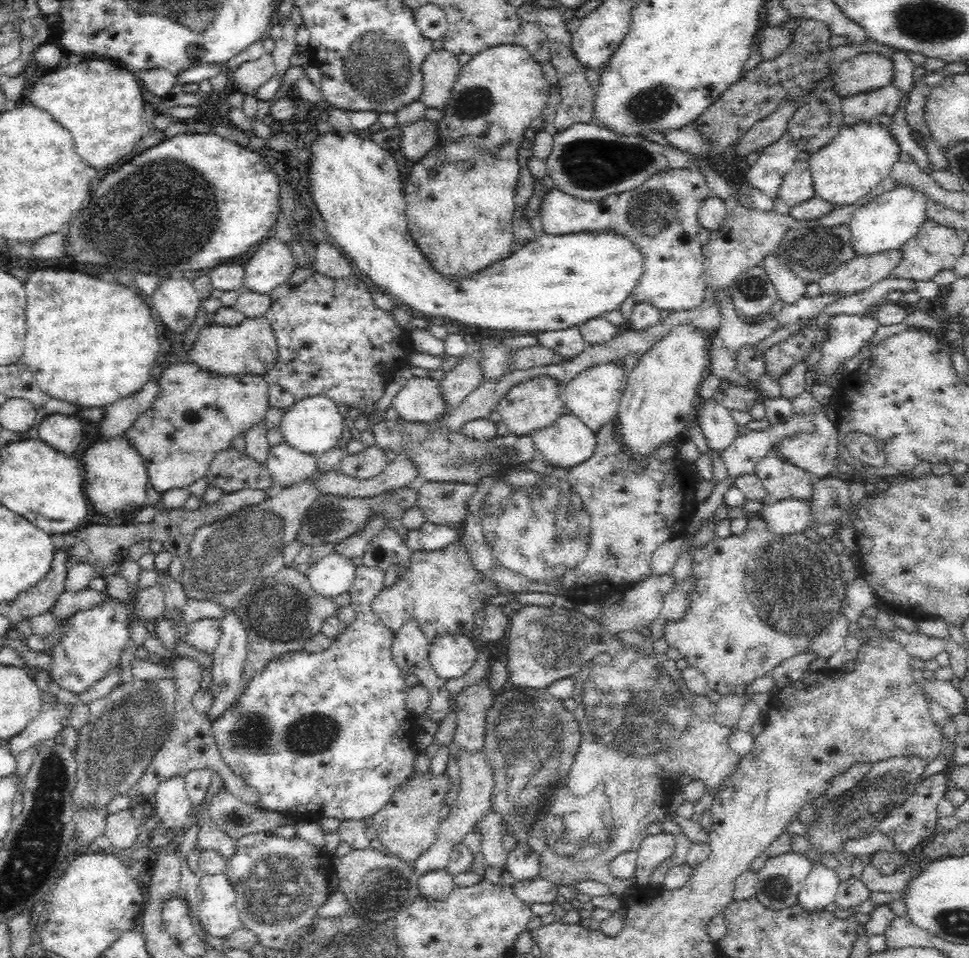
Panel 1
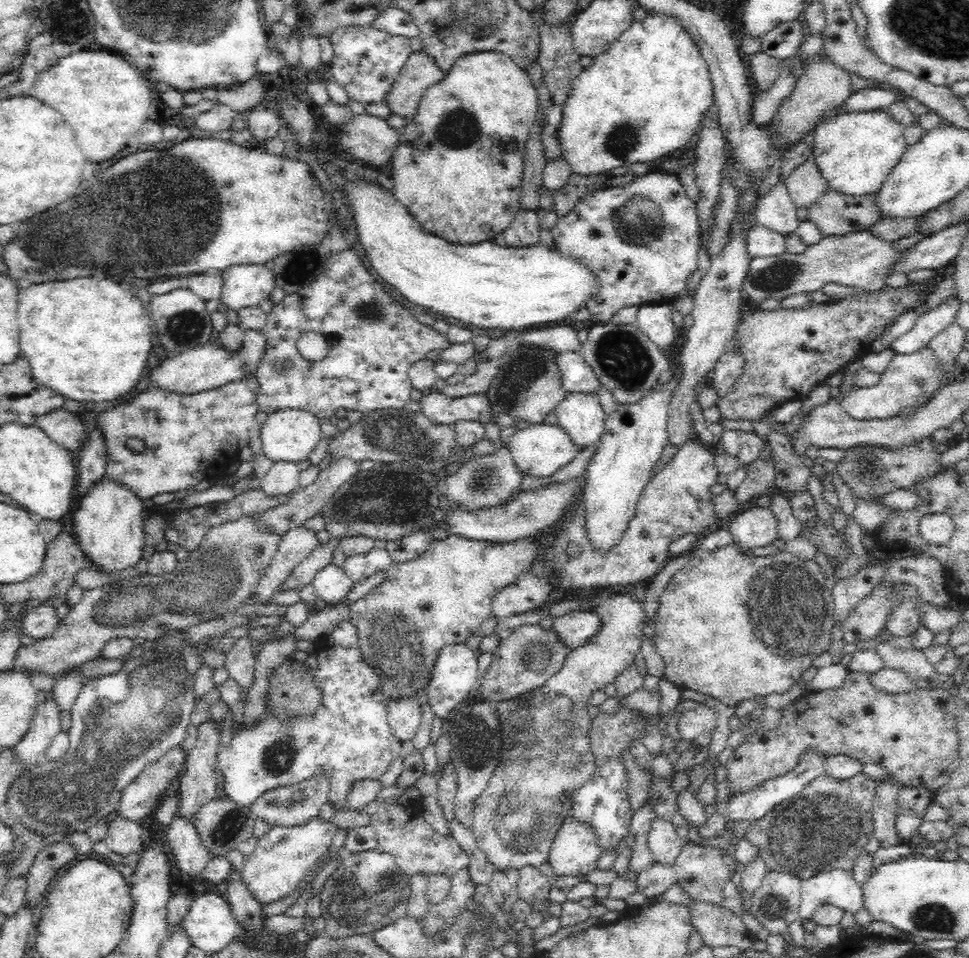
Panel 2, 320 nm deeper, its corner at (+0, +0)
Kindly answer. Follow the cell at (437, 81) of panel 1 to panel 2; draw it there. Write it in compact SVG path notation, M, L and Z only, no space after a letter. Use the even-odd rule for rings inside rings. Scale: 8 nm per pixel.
M423 50L413 52L384 101L390 105L392 114L411 119L418 110L425 90L440 82L445 73Z

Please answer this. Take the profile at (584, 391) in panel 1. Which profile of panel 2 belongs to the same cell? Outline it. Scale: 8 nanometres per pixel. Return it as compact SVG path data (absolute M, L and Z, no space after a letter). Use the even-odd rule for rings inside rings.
M596 391L568 393L554 414L558 416L557 425L581 448L599 442L604 432L606 412Z

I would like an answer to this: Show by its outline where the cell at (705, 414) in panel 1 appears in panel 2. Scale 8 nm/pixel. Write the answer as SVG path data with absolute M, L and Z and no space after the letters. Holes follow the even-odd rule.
M724 429L716 448L720 448L726 455L738 458L743 465L749 466L760 458L760 452L764 450L764 440L755 432Z

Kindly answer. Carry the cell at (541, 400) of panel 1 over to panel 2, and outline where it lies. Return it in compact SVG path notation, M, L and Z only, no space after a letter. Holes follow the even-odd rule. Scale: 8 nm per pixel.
M524 346L507 351L507 362L501 372L492 380L488 392L484 396L488 399L495 416L508 414L516 421L528 422L531 425L540 425L546 416L559 406L567 396L567 391L561 382L561 372L555 363L553 350L542 346Z

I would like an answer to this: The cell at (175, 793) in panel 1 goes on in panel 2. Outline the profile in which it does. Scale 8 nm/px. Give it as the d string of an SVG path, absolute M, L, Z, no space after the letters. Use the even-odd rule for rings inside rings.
M175 815L164 836L168 837L164 845L168 846L169 854L172 854L178 868L191 877L201 876L202 869L210 862L211 857L202 846L194 824L184 817Z

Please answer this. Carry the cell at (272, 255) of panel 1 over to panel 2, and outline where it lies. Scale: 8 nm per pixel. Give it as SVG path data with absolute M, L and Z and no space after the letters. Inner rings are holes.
M239 264L222 271L221 302L238 310L268 300L276 287L274 273L266 264Z

